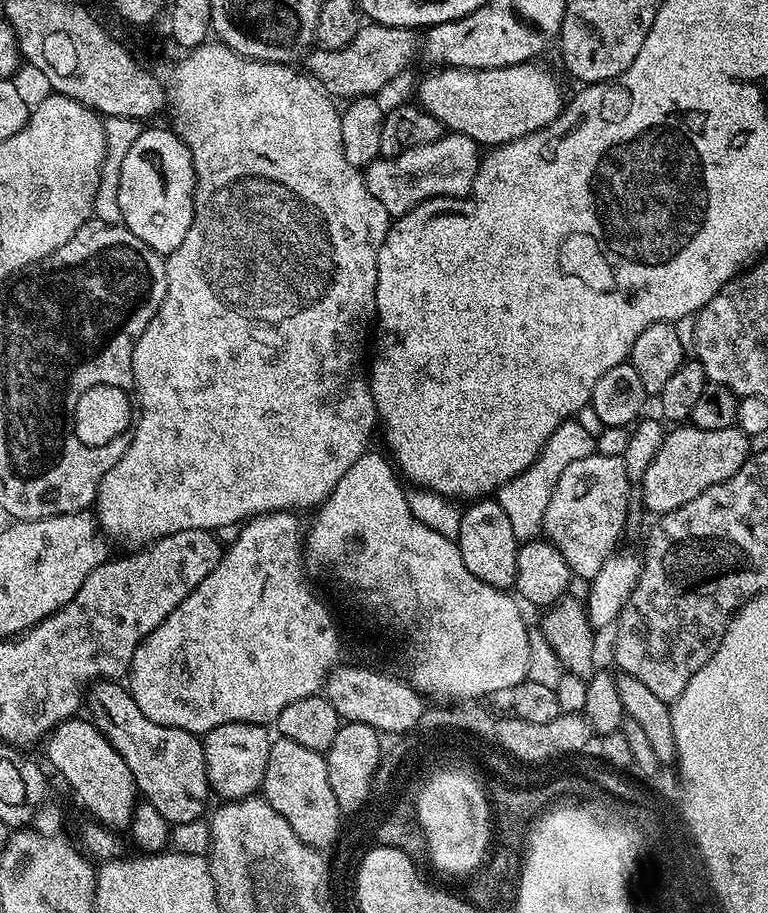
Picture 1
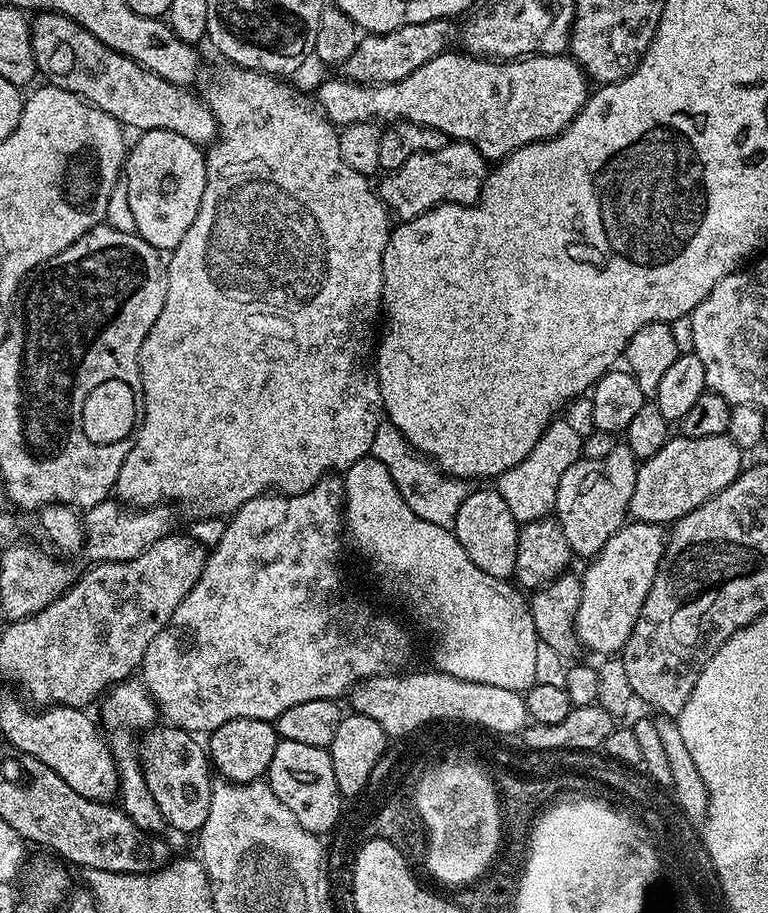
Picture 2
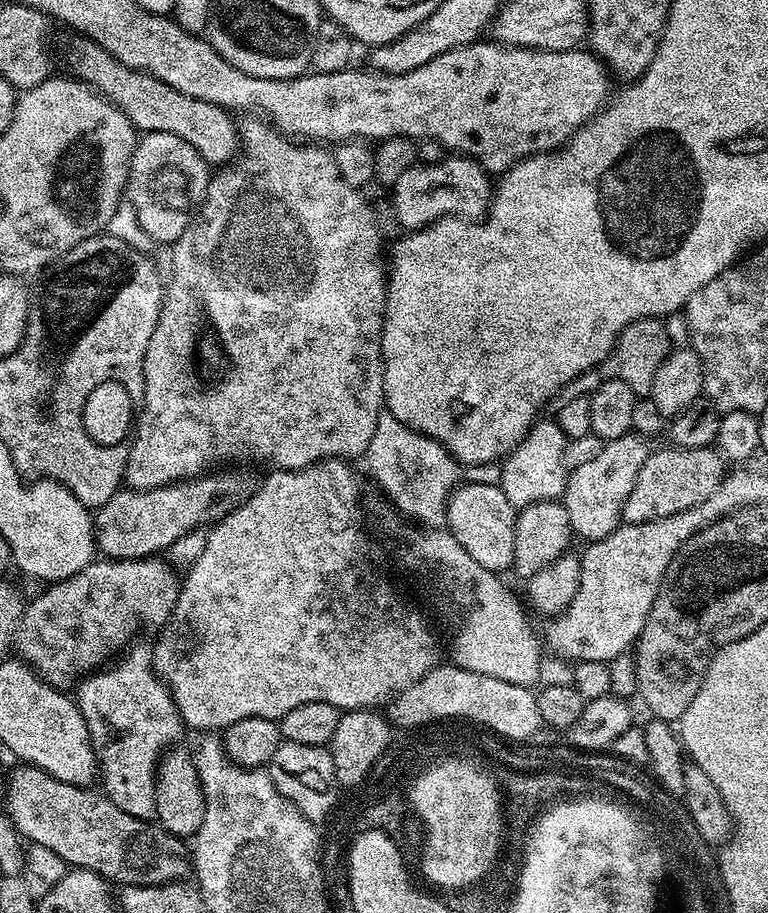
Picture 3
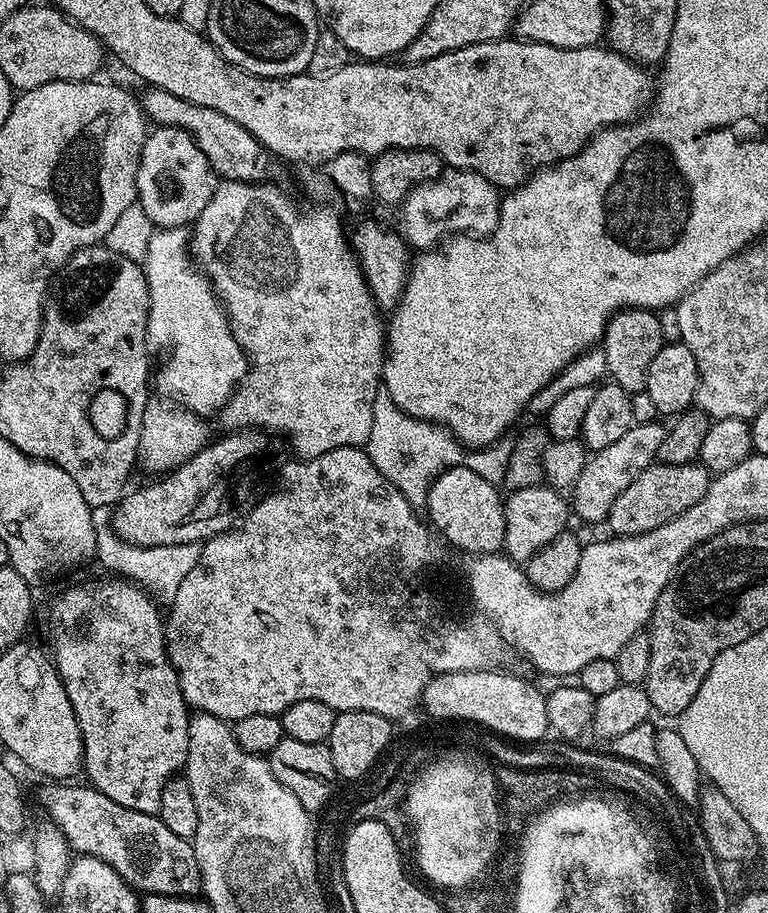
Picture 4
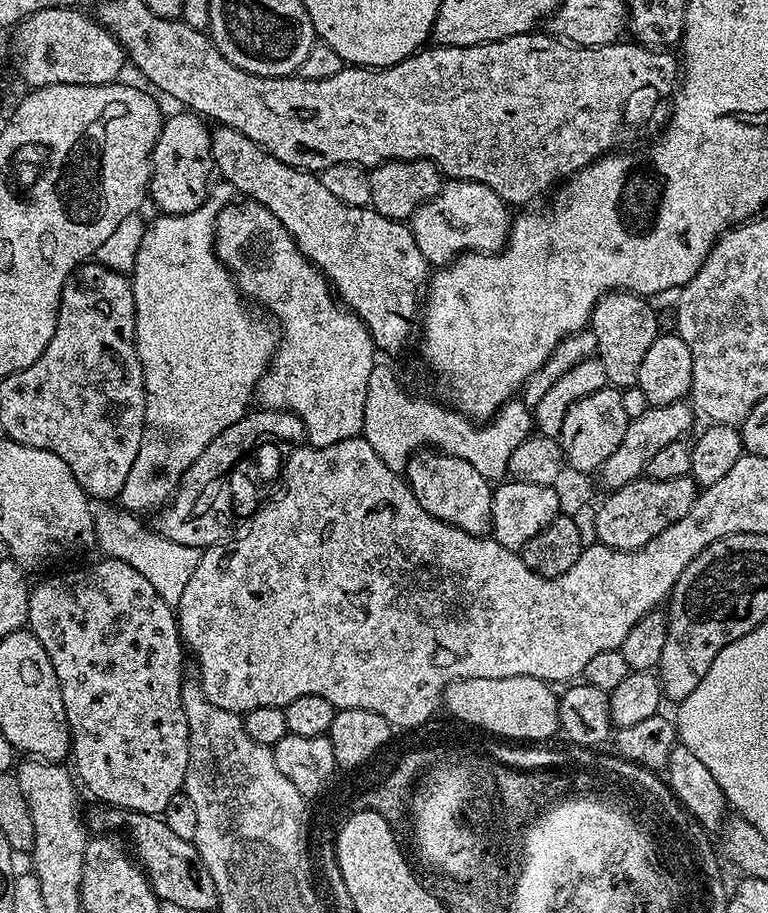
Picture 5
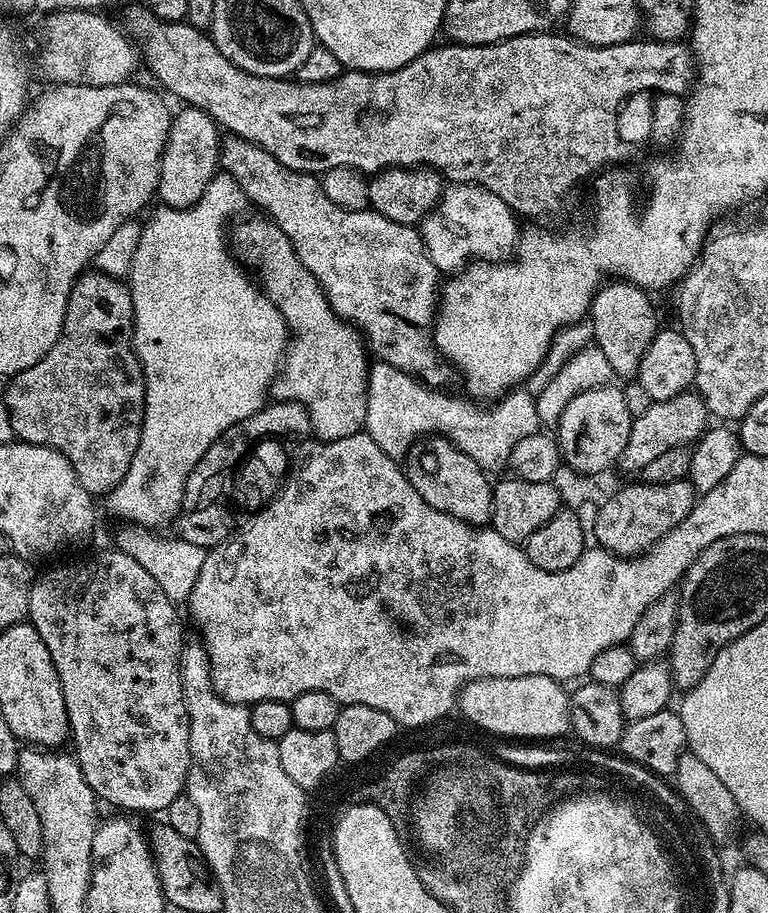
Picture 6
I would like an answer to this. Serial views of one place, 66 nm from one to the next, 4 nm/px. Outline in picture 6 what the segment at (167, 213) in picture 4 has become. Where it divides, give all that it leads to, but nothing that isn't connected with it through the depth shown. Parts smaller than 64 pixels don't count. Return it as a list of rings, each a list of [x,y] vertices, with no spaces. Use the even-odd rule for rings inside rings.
[[[187,106],[181,107],[181,109],[182,110],[180,113],[177,111],[172,117],[172,125],[168,131],[168,138],[166,140],[166,146],[164,147],[164,154],[160,159],[160,181],[156,187],[159,199],[164,199],[161,201],[163,201],[163,203],[169,208],[189,208],[190,205],[192,205],[198,200],[198,198],[202,196],[206,190],[206,186],[211,182],[212,177],[217,175],[218,169],[220,168],[220,149],[222,147],[222,129],[220,125],[216,123],[214,118],[210,118],[210,114],[206,114],[202,110],[198,110],[197,108],[190,108]]]

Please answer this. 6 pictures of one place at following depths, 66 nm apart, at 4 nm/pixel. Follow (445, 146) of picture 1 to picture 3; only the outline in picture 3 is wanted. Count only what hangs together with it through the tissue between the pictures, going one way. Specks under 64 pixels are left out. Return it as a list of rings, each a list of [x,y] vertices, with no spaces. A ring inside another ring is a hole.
[[[448,154],[437,164],[416,164],[410,170],[406,170],[406,174],[398,178],[398,182],[391,184],[392,212],[404,230],[424,228],[444,216],[462,216],[465,220],[479,221],[487,213],[490,197],[494,191],[493,181],[488,180],[491,180],[489,173],[485,172],[477,160],[471,160],[468,156]]]

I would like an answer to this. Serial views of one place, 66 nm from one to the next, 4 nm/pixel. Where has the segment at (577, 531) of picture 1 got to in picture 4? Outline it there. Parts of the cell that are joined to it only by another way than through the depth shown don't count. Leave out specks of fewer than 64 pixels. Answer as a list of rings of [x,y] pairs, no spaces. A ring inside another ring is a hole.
[[[660,422],[633,423],[632,428],[626,430],[622,438],[618,438],[618,442],[591,453],[584,464],[582,474],[578,474],[575,485],[571,489],[571,492],[573,491],[572,496],[570,495],[571,511],[575,515],[577,512],[585,525],[596,526],[599,520],[600,523],[607,521],[610,506],[614,506],[618,494],[622,494],[622,490],[626,490],[626,486],[630,486],[630,482],[634,482],[634,478],[642,474],[642,470],[657,463],[658,446],[662,446],[665,431],[665,425],[660,425]]]

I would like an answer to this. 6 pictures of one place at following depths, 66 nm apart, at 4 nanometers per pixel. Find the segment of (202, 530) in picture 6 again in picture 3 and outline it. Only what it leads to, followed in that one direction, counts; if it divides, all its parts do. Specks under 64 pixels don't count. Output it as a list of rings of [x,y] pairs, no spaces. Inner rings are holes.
[[[208,470],[199,476],[193,476],[187,482],[167,484],[161,488],[151,488],[141,492],[127,486],[121,487],[120,491],[115,492],[101,508],[95,509],[94,531],[96,533],[97,549],[105,557],[113,560],[143,560],[146,556],[156,556],[160,554],[160,551],[163,553],[168,550],[183,535],[215,524],[227,512],[232,512],[244,501],[240,492],[245,473],[240,470],[237,472],[220,471],[224,470]]]

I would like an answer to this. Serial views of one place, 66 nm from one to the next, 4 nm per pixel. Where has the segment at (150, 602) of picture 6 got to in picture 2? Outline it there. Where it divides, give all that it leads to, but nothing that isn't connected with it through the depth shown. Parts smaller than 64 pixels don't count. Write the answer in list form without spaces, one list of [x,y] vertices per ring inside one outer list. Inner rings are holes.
[[[129,678],[121,684],[113,684],[103,699],[99,701],[99,704],[98,724],[108,741],[110,754],[116,759],[116,769],[120,771],[118,796],[121,801],[124,799],[122,810],[128,815],[130,822],[134,822],[134,826],[140,828],[141,832],[163,833],[166,825],[162,813],[158,811],[158,806],[154,803],[150,789],[146,786],[146,778],[140,769],[138,736],[136,740],[136,732],[141,731],[140,733],[143,733],[157,723],[158,713],[156,705],[152,702],[152,695],[144,689],[143,683],[139,679]]]

